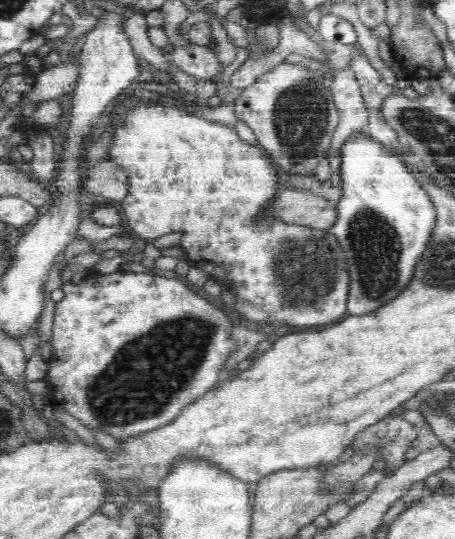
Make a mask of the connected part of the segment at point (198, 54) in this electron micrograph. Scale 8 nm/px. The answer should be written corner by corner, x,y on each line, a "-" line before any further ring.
194,44
190,47
174,47
167,59
196,79
212,79
222,67
210,47

